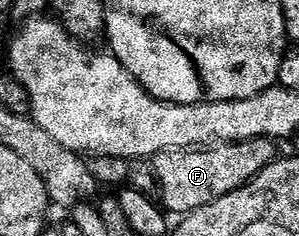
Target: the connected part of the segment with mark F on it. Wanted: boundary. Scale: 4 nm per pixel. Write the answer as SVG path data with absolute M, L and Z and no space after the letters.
M267 138L264 140L245 140L239 144L219 144L212 148L201 150L179 150L176 152L160 152L153 157L152 167L154 177L158 179L160 200L167 213L189 214L216 202L216 198L224 198L232 190L244 186L260 170L264 170L276 158L275 141Z

